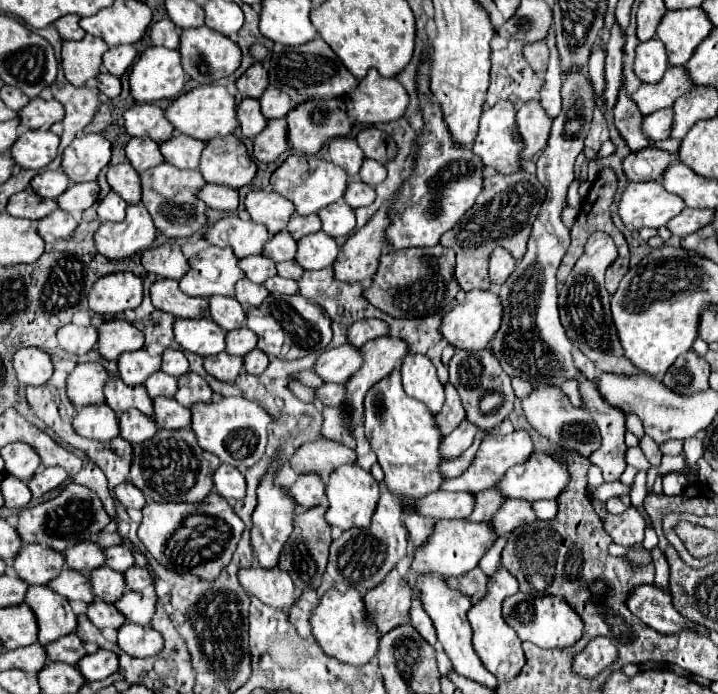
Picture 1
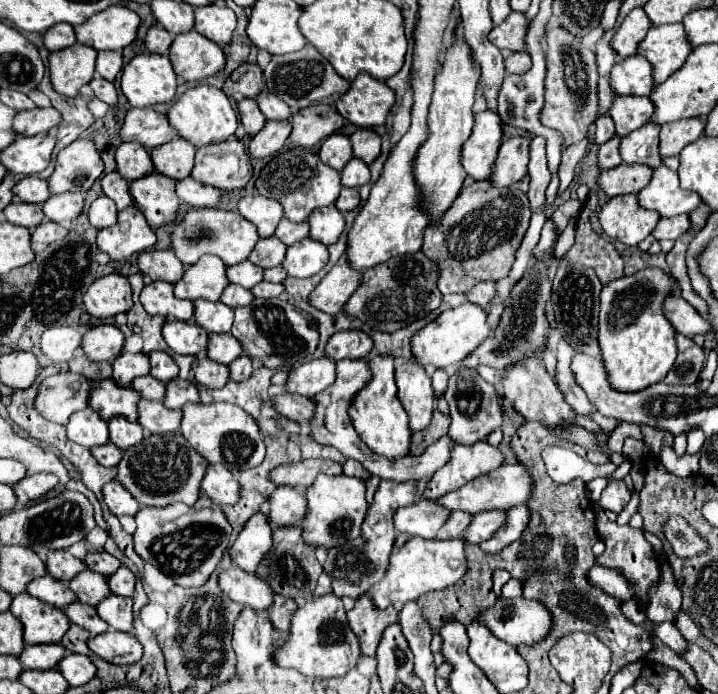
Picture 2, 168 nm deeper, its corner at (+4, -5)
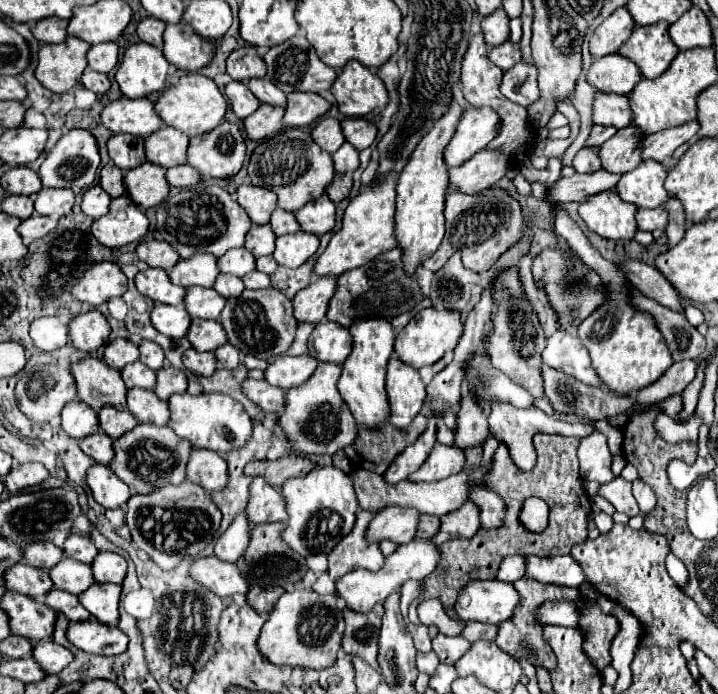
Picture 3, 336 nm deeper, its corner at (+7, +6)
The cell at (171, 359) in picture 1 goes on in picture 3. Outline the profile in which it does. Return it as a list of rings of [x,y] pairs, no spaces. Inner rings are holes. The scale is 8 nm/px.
[[[142,340],[138,348],[140,348],[140,362],[144,362],[148,368],[160,370],[164,366],[164,352],[156,342]]]

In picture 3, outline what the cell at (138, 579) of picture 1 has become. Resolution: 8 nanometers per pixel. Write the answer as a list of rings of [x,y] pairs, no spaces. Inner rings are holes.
[[[98,552],[90,566],[96,582],[122,584],[126,576],[126,560],[114,552]]]

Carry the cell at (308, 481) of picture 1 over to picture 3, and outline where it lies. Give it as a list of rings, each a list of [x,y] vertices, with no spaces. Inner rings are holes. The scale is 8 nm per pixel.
[[[262,476],[254,478],[250,484],[250,500],[246,506],[246,516],[250,524],[268,524],[268,522],[288,520],[280,490],[266,484]]]

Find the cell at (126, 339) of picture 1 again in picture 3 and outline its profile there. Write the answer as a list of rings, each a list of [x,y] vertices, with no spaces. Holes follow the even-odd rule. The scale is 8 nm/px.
[[[98,310],[78,314],[68,324],[68,338],[82,352],[98,350],[108,342],[108,336],[110,336],[110,324]]]

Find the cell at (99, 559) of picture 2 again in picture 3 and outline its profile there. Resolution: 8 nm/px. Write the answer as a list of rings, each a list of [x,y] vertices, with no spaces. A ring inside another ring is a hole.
[[[70,534],[62,546],[64,556],[70,556],[78,562],[86,562],[90,564],[96,556],[96,546],[92,544],[92,540],[88,536],[80,536],[80,534]]]

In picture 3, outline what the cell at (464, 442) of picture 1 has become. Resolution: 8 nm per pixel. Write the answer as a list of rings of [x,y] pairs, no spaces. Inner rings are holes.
[[[318,364],[316,372],[298,388],[290,388],[284,396],[284,410],[278,416],[280,432],[290,440],[292,448],[300,456],[318,456],[318,454],[334,454],[344,446],[352,444],[356,438],[356,422],[352,414],[340,400],[336,380],[340,378],[338,364]]]

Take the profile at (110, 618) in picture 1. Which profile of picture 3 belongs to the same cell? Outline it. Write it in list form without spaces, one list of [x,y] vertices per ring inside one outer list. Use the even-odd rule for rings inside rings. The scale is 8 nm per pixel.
[[[58,588],[50,590],[46,594],[46,604],[50,608],[54,608],[56,612],[62,612],[68,620],[72,622],[80,622],[80,620],[88,620],[88,612],[84,612],[84,606],[78,602],[78,598],[70,592],[62,592]]]

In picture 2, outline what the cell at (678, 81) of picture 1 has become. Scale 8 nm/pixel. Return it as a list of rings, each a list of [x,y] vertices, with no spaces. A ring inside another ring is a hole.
[[[617,95],[615,103],[609,109],[609,115],[613,117],[615,129],[621,137],[645,125],[653,113],[655,113],[653,101],[649,97],[635,97],[635,95],[627,95],[627,97]]]

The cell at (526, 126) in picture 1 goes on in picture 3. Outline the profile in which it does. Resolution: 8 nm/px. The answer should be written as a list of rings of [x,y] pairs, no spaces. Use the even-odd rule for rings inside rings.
[[[480,150],[472,160],[462,166],[448,168],[450,188],[462,194],[478,194],[490,186],[494,186],[508,170],[508,160],[504,156],[496,156],[496,152]]]

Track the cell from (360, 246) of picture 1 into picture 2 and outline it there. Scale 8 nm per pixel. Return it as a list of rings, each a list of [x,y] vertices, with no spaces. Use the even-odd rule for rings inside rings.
[[[339,261],[315,287],[311,293],[311,303],[329,315],[335,315],[345,307],[347,299],[359,287],[361,275],[363,273],[359,269],[353,269],[349,261]]]

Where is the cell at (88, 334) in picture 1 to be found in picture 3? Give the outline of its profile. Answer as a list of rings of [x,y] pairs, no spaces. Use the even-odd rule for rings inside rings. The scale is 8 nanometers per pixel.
[[[56,316],[36,318],[32,324],[32,342],[42,352],[52,352],[68,342],[68,326]]]

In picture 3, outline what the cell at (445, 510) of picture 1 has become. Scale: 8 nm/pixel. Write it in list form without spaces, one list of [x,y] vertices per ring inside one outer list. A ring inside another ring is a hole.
[[[384,508],[368,524],[366,540],[370,544],[380,544],[382,540],[392,540],[396,544],[406,544],[416,534],[420,514],[412,508]]]

